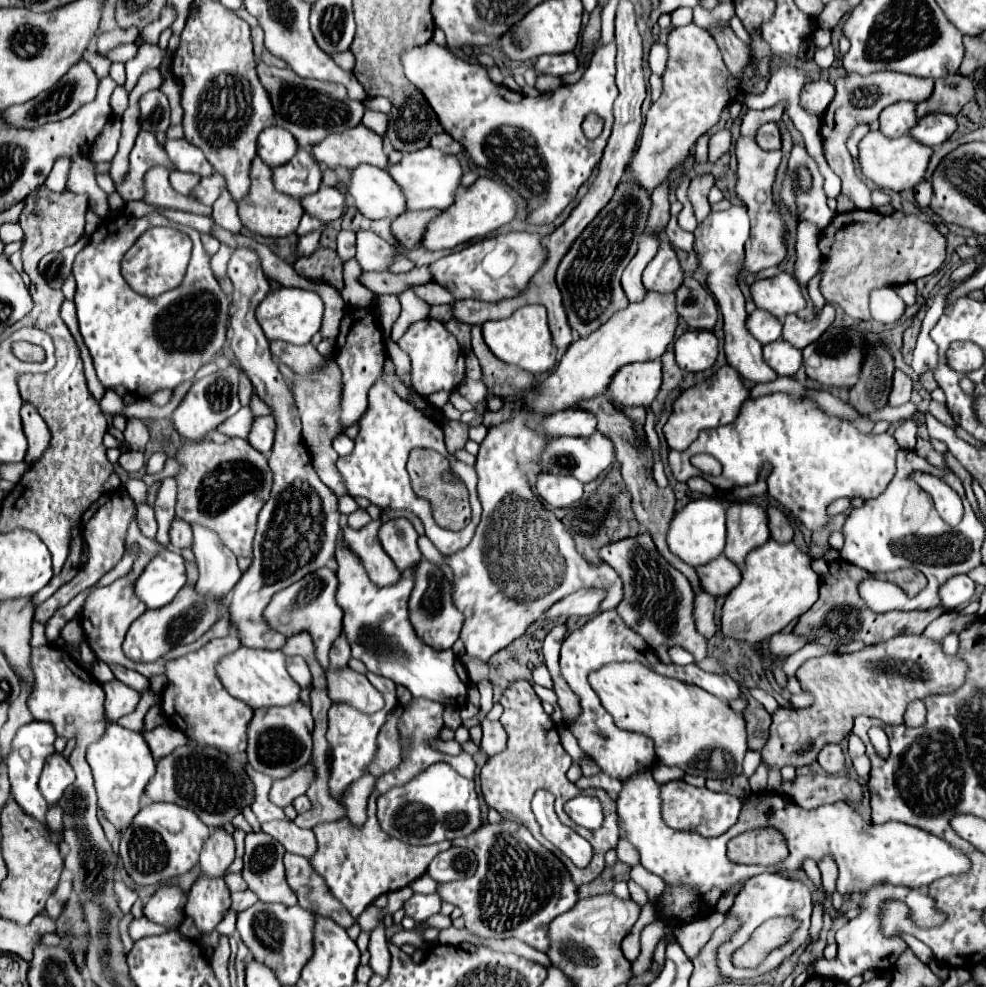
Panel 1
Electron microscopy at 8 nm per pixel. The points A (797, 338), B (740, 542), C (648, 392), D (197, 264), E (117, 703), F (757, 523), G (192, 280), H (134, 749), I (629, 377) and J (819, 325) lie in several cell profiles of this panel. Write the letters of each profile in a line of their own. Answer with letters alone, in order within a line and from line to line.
A J
B F
C I
D G
E
H

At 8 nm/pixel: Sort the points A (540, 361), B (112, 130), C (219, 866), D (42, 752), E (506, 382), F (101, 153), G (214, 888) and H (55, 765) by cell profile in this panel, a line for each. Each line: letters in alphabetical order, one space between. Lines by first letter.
A
B F
C
D
E
G
H

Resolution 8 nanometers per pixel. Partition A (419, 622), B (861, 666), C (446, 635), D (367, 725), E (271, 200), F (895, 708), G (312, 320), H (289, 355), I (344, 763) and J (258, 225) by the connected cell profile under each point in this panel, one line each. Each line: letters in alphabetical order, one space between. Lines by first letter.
A C
B F
D I
E J
G
H

